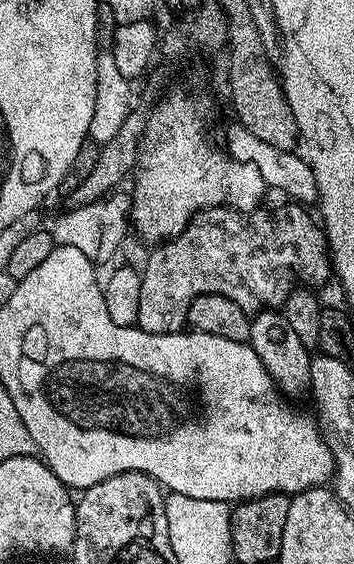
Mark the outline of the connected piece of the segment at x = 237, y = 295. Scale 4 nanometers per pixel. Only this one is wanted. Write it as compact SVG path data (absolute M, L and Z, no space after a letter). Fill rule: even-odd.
M209 207L208 209L204 209L203 211L197 211L193 217L190 219L190 223L187 227L184 228L184 230L179 233L175 239L167 239L164 243L159 243L157 246L153 248L154 251L151 253L150 256L146 259L146 267L143 266L141 268L142 272L142 284L140 285L140 313L138 314L138 322L137 327L141 329L141 331L147 331L148 333L156 333L157 335L176 335L179 334L187 326L186 318L188 317L188 305L192 305L192 301L196 301L196 297L200 297L204 293L220 293L220 297L228 297L228 301L236 301L236 305L240 305L240 309L244 309L248 313L257 313L263 309L278 309L285 304L286 299L289 297L291 291L295 290L296 284L294 283L297 281L297 279L302 279L306 275L306 283L305 286L310 289L318 289L318 286L321 285L322 282L325 281L326 278L331 278L332 275L332 260L330 257L330 253L328 250L328 244L326 242L326 236L324 234L323 228L319 226L317 222L316 224L313 223L312 220L310 220L310 215L308 212L309 210L306 209L294 209L298 211L294 211L291 213L291 215L286 215L283 217L283 219L277 219L274 215L269 215L268 212L262 211L263 209L255 209L251 212L248 211L235 211L232 207Z

